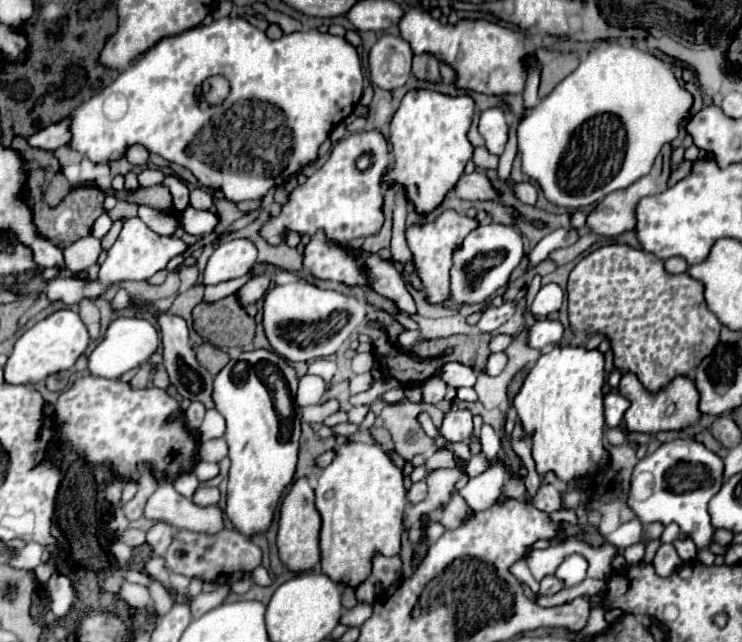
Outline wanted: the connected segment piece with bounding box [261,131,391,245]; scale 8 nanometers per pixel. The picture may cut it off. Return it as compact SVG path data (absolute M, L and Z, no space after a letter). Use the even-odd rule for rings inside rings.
M379 131L351 133L347 139L335 143L329 161L319 167L303 185L295 187L289 193L289 201L283 205L279 217L269 219L261 229L261 235L277 245L287 229L313 235L317 229L323 229L325 235L339 243L351 243L357 237L375 235L383 225L383 185L381 175L391 165L388 142ZM361 155L371 155L371 165L365 171L357 169L357 159Z

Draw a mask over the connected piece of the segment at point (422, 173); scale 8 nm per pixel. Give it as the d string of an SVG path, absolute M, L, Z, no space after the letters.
M415 89L403 97L401 107L397 109L391 121L391 145L393 145L395 161L393 161L393 167L383 175L383 183L387 187L393 187L393 185L405 187L407 201L413 203L419 215L429 215L443 203L445 195L453 191L457 181L461 179L467 161L473 157L473 145L467 139L471 117L473 117L471 97L447 97L435 91L427 91L427 89Z

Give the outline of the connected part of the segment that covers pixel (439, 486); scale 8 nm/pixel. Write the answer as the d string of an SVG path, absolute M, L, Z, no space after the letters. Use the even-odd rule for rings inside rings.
M457 459L457 467L455 469L437 469L433 473L427 475L427 485L429 485L429 495L425 501L417 503L417 505L407 505L405 509L405 527L409 529L413 523L417 523L423 515L435 513L439 509L445 507L445 503L451 499L451 491L455 481L459 479L461 471L463 471L463 461Z

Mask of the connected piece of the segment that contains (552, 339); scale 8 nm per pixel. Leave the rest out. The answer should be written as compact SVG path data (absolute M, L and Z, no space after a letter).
M539 319L531 329L529 329L529 345L533 349L547 349L551 345L557 345L563 337L563 325L559 321L551 319Z

